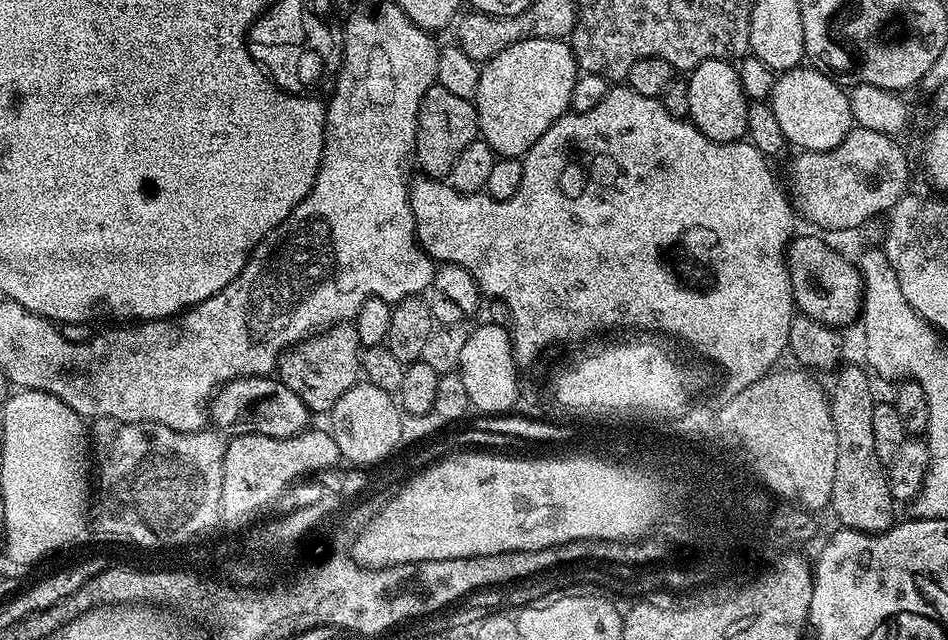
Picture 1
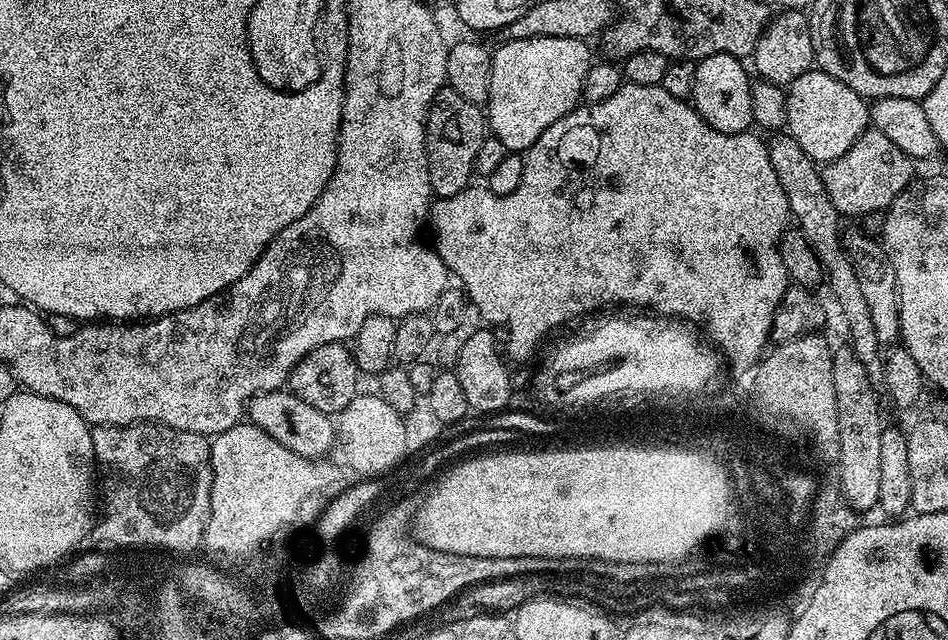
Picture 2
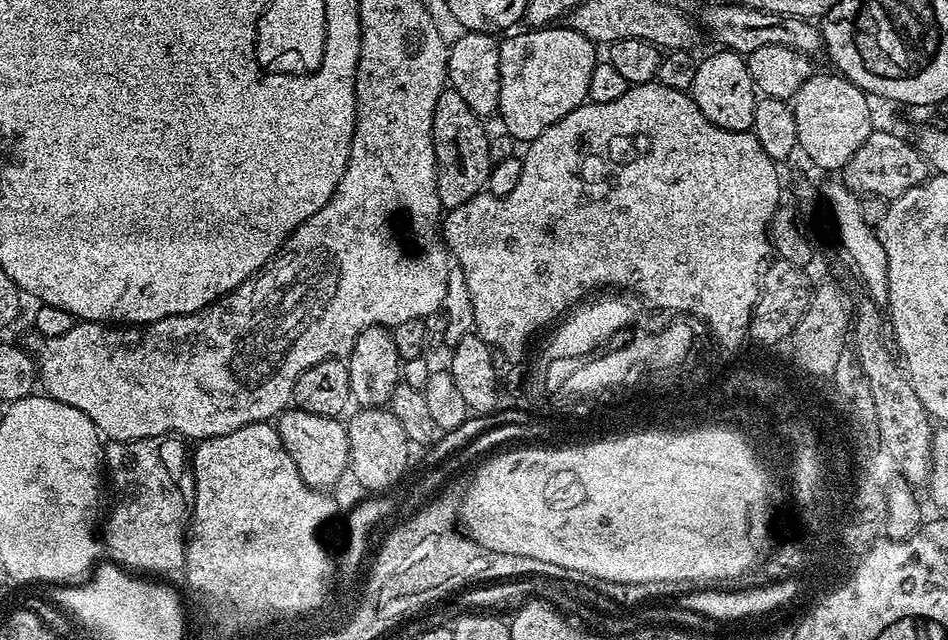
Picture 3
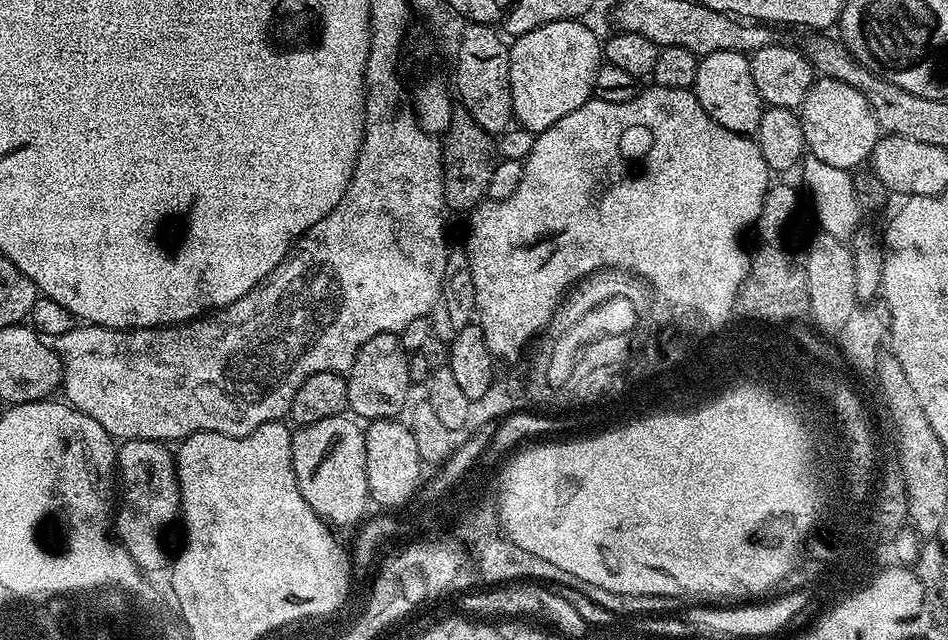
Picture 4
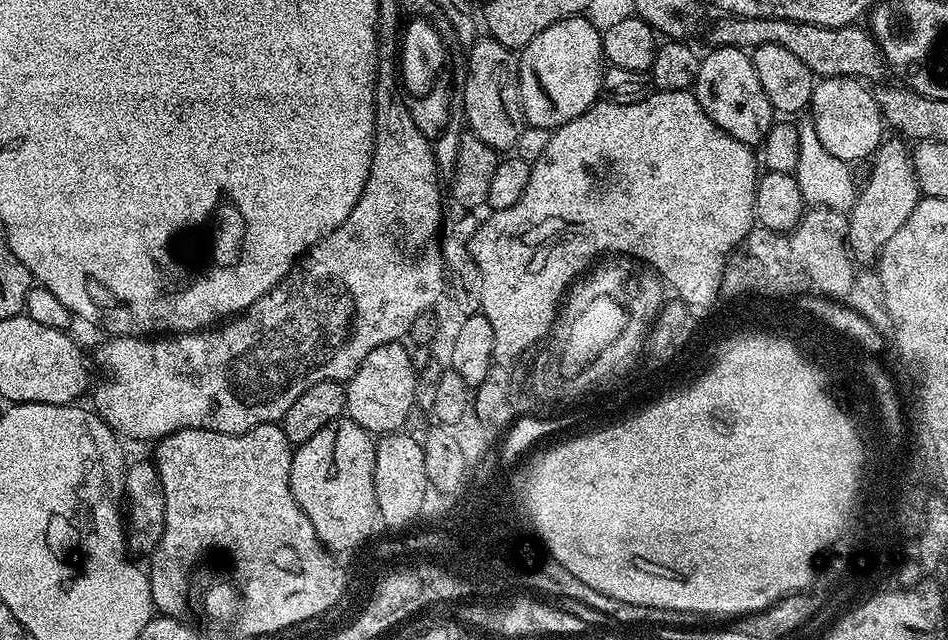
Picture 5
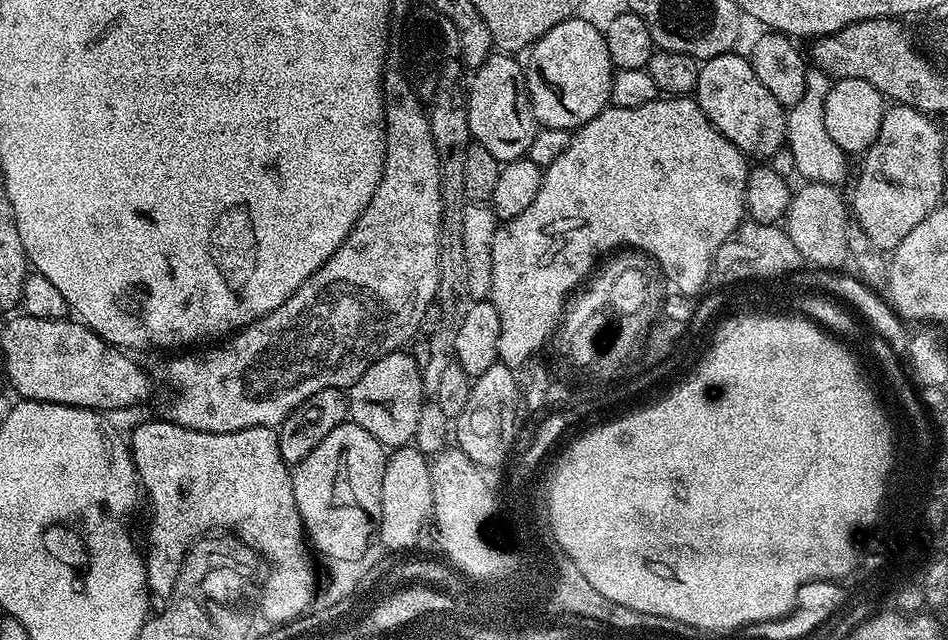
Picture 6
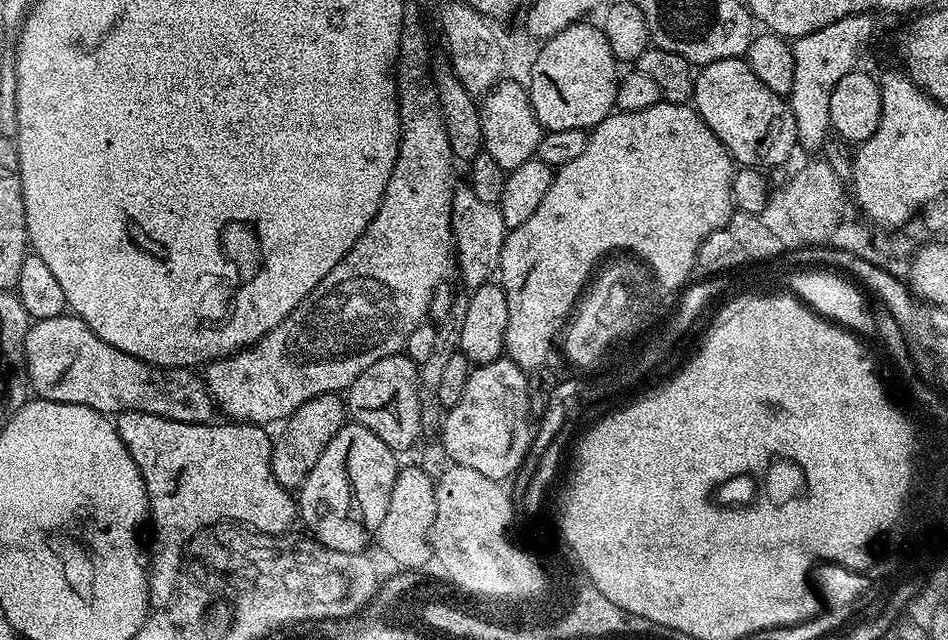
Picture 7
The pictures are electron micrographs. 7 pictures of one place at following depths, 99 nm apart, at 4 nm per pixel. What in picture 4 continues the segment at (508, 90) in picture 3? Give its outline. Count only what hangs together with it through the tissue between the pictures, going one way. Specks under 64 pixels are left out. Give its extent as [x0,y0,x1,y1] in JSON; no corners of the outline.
[510,20,602,134]

